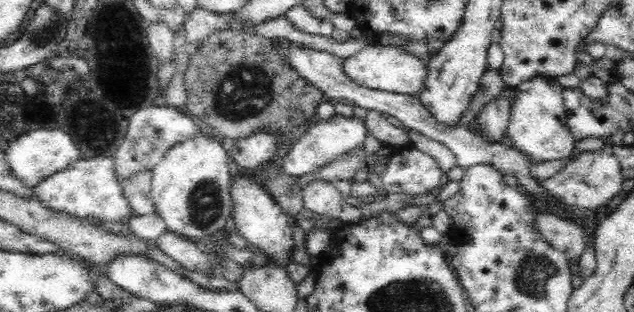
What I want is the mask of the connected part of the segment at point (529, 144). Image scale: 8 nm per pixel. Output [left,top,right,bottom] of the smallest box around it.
[507,77,575,163]

